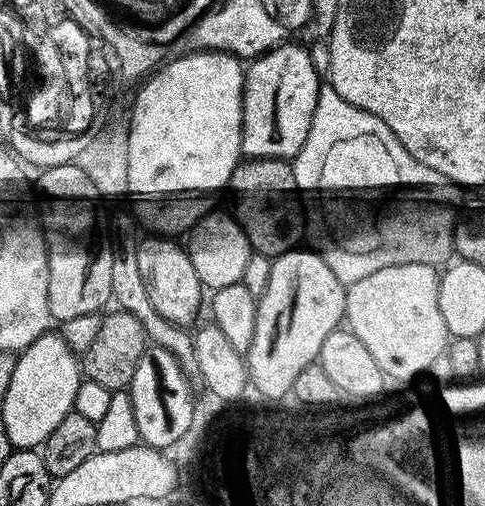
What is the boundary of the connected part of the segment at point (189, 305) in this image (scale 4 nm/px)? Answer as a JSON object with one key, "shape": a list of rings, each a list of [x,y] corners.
{"shape":[[[143,237],[137,246],[136,260],[139,261],[140,276],[143,277],[155,315],[183,328],[191,327],[189,325],[192,323],[195,325],[200,308],[204,306],[204,287],[185,247],[166,238]]]}

